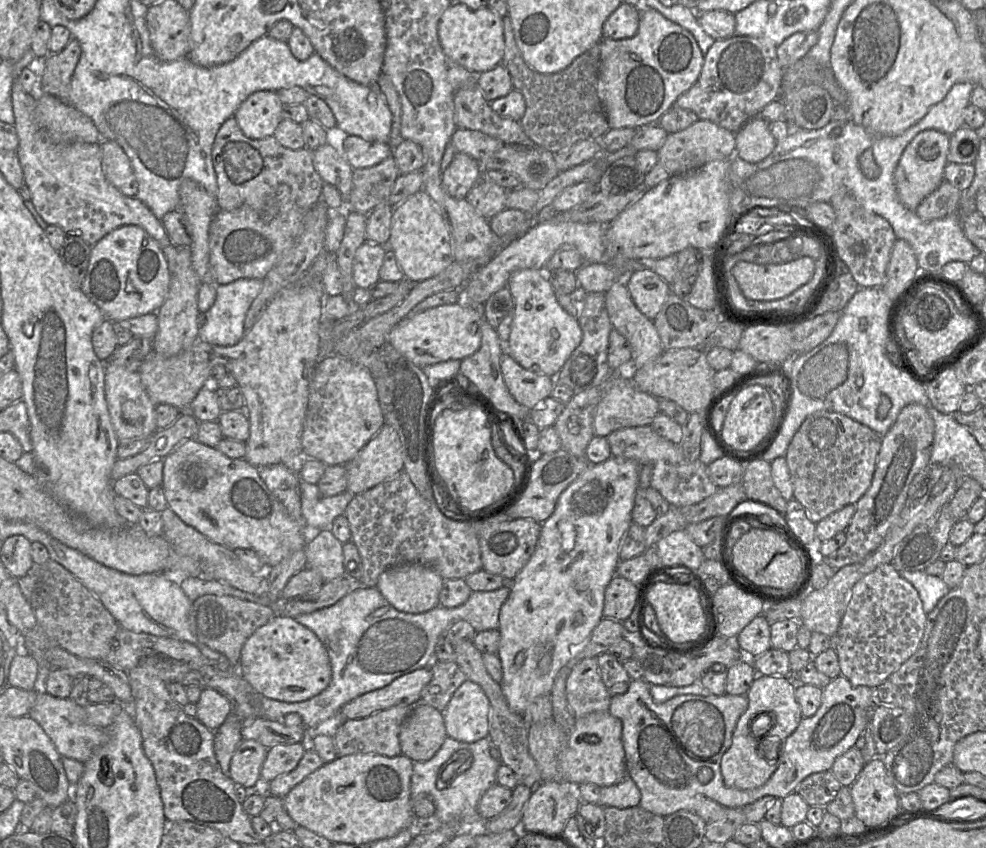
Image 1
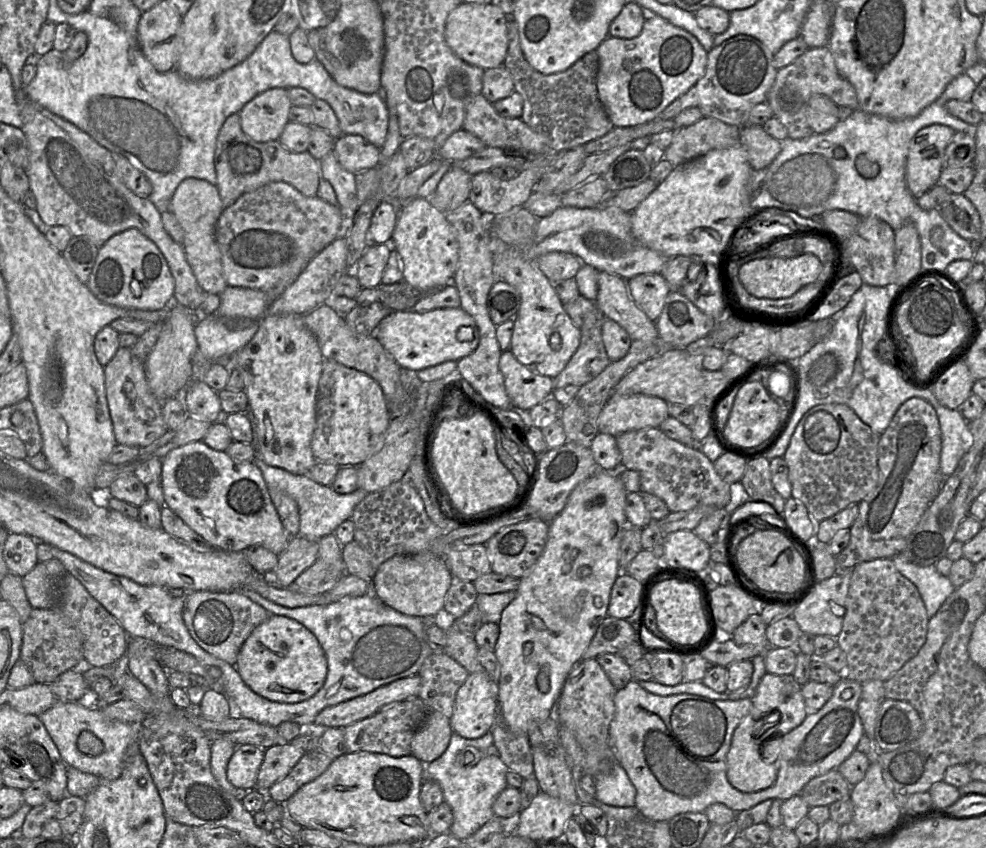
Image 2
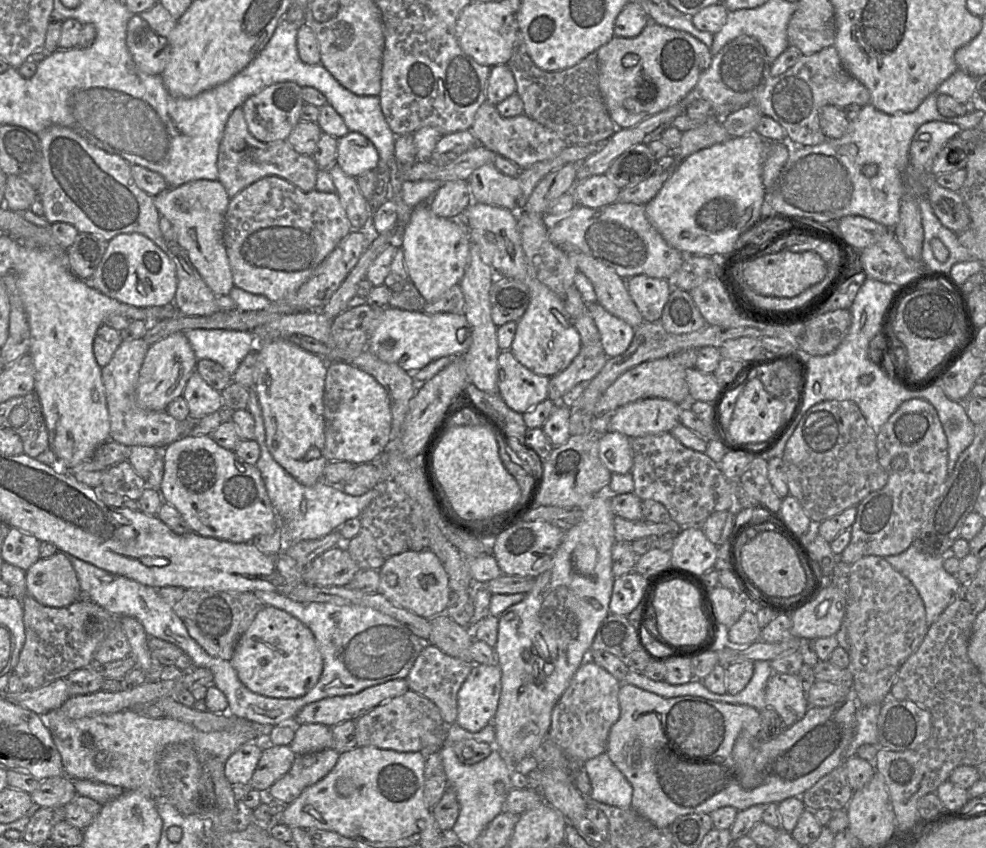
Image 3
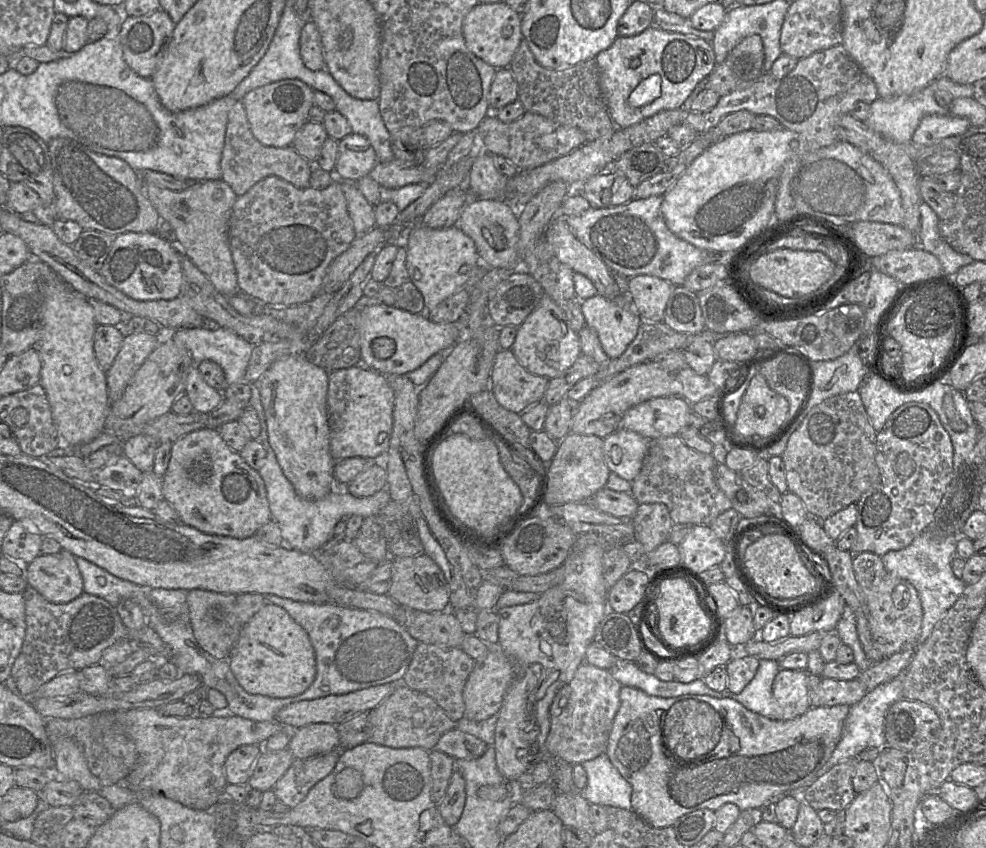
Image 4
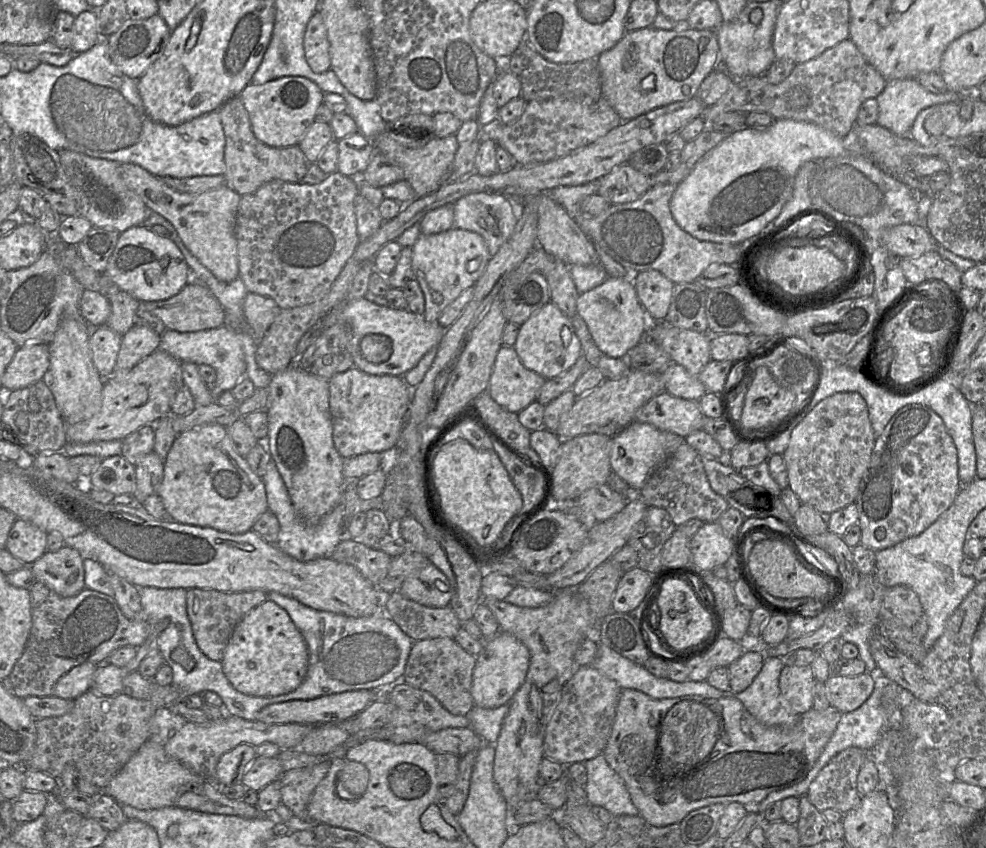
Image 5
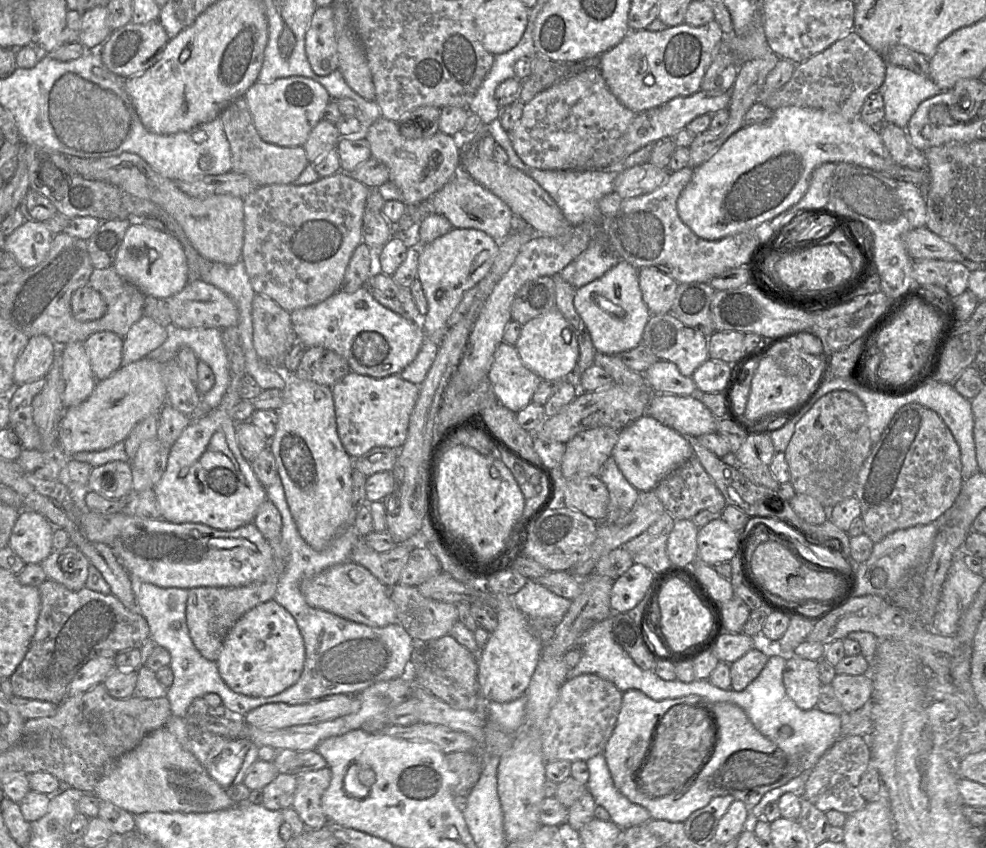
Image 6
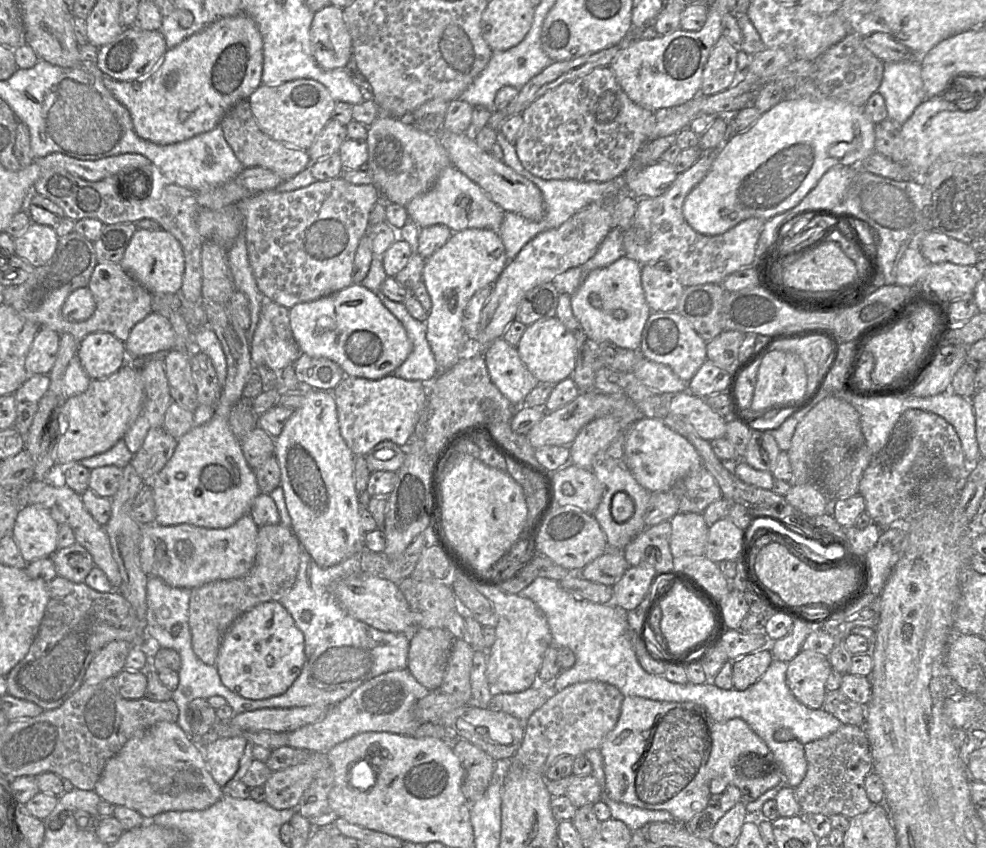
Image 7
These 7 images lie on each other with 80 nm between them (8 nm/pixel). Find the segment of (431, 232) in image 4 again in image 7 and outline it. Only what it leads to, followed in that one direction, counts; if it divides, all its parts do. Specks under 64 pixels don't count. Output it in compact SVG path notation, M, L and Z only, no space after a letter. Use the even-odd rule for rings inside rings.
M471 228L471 229L464 229L460 232L454 232L451 236L451 238L445 243L444 246L442 246L439 250L437 250L435 253L433 253L428 259L424 260L424 268L422 272L422 281L426 286L426 289L430 295L432 307L430 312L428 313L428 317L426 320L426 326L427 326L427 332L426 332L426 338L429 342L429 345L431 347L431 350L434 354L436 364L439 369L439 373L443 371L447 371L451 369L453 366L455 366L460 359L465 355L467 350L473 350L468 349L468 337L466 336L465 330L463 328L463 314L464 310L472 298L472 296L480 289L486 287L486 286L492 286L495 281L498 279L504 268L506 267L508 263L508 258L506 256L506 251L504 244L502 242L502 239L498 232L490 230L490 229L477 229L477 228Z

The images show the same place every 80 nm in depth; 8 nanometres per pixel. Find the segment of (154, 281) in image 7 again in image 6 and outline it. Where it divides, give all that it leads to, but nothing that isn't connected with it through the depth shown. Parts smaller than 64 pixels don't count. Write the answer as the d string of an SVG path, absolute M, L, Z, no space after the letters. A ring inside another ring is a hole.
M141 222L126 230L112 266L120 277L157 299L174 296L188 284L187 258L181 243L168 231L157 231Z

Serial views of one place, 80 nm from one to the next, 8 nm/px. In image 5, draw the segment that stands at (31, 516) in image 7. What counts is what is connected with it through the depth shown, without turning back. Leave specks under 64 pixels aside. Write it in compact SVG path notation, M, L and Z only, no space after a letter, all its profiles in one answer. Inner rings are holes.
M17 518L12 525L5 548L24 565L31 565L47 552L48 533L32 523Z

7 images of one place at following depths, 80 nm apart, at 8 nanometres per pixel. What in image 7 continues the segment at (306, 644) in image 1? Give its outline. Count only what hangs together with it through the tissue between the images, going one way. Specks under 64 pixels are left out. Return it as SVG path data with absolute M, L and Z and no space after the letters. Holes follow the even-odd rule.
M279 601L260 603L237 618L222 637L216 668L222 683L241 697L259 700L283 694L300 675L305 661L304 635Z

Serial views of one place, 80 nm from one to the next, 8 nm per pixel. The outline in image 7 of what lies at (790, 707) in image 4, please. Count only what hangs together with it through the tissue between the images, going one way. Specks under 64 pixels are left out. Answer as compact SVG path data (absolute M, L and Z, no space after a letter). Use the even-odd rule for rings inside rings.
M802 650L788 662L786 681L795 698L811 709L821 709L831 671L828 656Z

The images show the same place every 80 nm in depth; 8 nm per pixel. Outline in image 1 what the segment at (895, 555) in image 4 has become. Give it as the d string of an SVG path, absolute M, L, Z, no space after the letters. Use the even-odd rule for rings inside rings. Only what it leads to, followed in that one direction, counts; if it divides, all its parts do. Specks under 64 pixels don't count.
M924 570L898 571L898 573L917 590L926 614L931 612L938 601L950 591L941 577L929 575Z

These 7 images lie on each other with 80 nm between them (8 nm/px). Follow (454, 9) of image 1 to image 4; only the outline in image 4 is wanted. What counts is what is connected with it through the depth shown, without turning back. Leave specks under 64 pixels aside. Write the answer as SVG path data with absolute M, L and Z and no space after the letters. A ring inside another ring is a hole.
M504 2L478 3L468 12L462 22L465 44L476 57L494 68L509 68L510 62L523 39L521 21L522 15Z

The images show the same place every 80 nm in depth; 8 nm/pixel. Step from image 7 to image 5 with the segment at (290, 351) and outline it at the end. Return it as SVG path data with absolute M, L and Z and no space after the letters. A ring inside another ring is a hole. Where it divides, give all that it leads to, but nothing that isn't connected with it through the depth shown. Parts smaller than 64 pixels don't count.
M247 293L243 302L244 319L252 336L257 341L266 335L279 310L279 306L273 299L259 294Z

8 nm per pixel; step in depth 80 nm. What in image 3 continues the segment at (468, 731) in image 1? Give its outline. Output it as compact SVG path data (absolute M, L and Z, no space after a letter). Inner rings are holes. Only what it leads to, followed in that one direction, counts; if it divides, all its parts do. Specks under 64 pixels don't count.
M473 664L457 695L456 723L469 732L478 732L493 722L501 694L498 664Z

